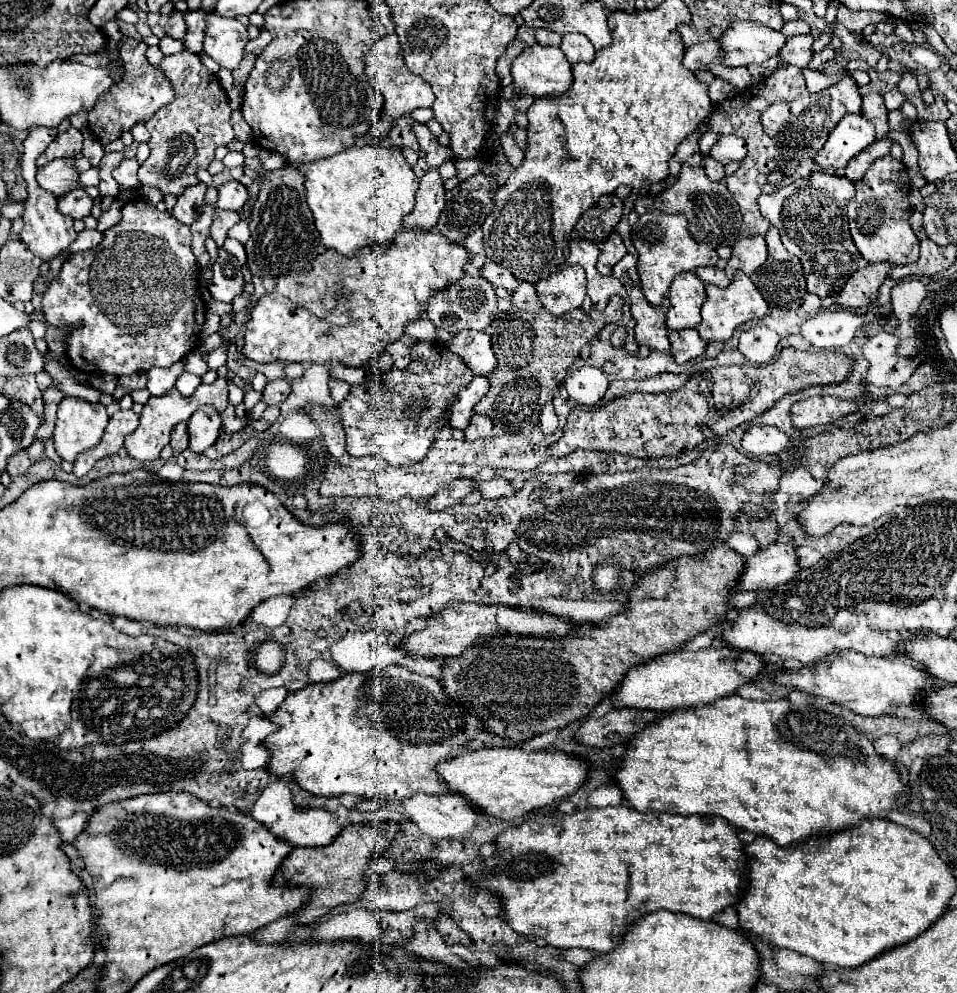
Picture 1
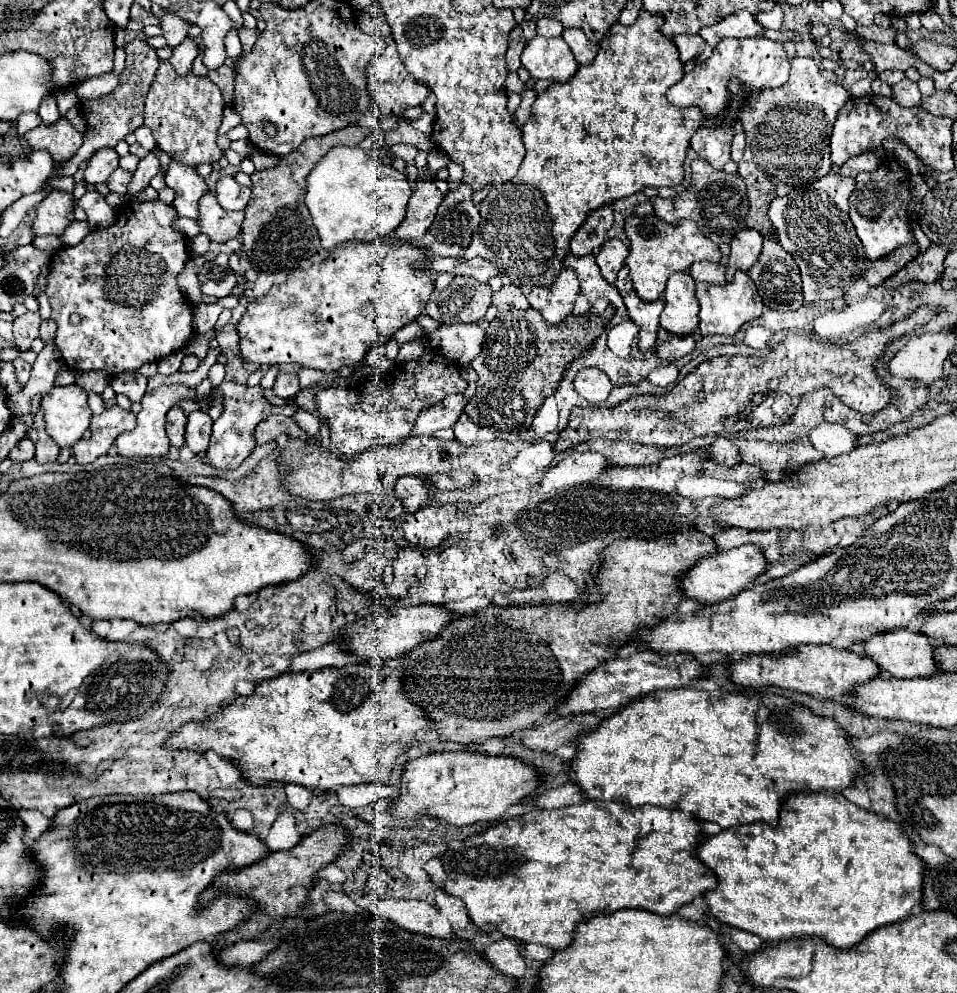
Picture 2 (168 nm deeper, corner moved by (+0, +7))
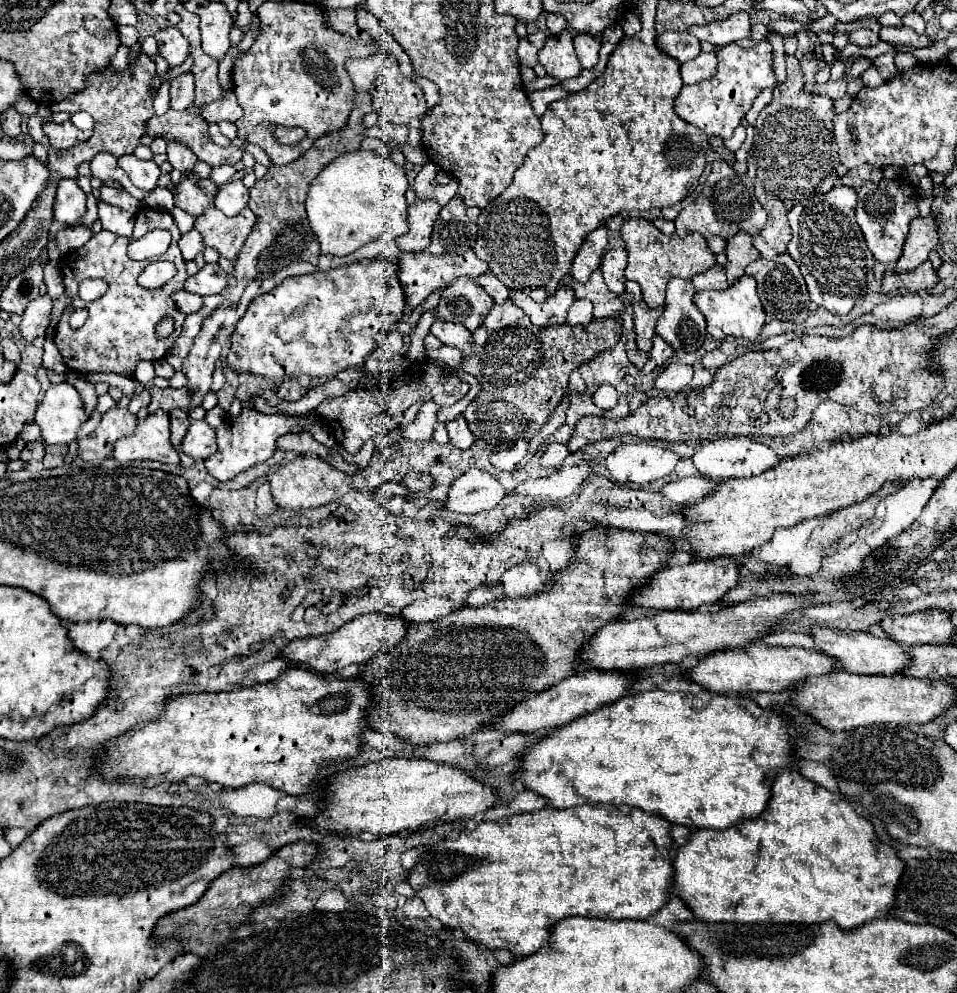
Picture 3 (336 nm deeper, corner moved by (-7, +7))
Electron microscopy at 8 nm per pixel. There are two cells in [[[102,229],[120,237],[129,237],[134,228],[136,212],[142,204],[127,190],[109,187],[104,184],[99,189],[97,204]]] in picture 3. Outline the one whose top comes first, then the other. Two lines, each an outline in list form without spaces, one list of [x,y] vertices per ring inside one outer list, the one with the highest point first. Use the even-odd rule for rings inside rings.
[[[104,184],[99,189],[99,201],[103,201],[105,204],[110,204],[111,206],[118,206],[118,208],[134,215],[142,207],[141,202],[133,198],[127,190],[109,187],[107,184]]]
[[[98,201],[97,204],[102,229],[120,237],[129,237],[134,228],[135,215],[126,210]]]

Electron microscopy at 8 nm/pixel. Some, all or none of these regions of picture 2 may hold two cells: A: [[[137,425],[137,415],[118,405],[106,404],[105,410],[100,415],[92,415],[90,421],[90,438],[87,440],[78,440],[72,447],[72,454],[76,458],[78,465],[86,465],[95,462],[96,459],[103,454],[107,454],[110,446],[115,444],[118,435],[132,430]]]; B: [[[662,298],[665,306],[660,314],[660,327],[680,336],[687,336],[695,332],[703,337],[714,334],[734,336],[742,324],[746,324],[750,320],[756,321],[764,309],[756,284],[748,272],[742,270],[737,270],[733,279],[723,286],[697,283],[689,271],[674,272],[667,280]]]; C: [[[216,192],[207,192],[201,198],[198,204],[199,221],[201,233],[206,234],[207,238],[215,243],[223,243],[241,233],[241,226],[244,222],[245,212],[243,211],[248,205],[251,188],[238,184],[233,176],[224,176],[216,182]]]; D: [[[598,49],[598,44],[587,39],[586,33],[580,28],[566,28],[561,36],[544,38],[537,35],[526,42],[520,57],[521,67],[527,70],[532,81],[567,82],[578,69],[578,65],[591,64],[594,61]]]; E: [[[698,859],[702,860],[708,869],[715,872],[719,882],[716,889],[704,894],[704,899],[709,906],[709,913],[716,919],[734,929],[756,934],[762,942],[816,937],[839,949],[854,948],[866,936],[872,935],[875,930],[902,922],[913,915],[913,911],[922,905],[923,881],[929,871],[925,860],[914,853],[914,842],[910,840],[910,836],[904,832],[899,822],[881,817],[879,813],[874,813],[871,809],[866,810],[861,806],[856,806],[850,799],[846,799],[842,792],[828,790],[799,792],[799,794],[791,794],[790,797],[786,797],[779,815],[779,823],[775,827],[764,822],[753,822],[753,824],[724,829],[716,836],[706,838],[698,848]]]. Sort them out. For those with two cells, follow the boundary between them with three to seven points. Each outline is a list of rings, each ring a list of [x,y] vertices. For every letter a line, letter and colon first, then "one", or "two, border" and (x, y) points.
A: one
B: two, border (696, 282), (694, 293), (698, 303), (697, 331)
C: two, border (215, 193), (216, 200), (225, 209), (242, 211)
D: two, border (561, 35), (571, 54), (579, 64)
E: one

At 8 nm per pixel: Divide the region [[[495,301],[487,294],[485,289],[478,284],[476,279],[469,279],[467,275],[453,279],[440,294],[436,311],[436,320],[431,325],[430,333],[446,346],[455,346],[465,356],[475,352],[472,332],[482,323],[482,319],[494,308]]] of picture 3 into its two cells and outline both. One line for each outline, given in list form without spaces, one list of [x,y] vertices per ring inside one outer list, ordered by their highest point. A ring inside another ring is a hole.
[[[467,275],[453,279],[440,294],[436,317],[446,322],[463,324],[467,330],[475,331],[482,319],[494,308],[495,301]]]
[[[436,317],[431,325],[430,333],[446,346],[455,346],[465,356],[475,352],[472,331],[467,330],[463,324],[446,322],[441,317]]]

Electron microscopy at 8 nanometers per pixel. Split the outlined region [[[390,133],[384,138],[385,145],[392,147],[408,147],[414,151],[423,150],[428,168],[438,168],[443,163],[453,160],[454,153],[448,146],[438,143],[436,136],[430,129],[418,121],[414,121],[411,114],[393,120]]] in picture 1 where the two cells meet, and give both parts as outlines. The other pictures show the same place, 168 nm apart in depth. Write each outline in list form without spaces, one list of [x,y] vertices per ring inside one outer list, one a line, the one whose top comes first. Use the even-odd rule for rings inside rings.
[[[411,114],[403,115],[403,118],[393,120],[393,127],[390,133],[384,138],[385,145],[392,147],[408,147],[414,151],[420,152],[418,140],[414,136],[411,126],[414,124]]]
[[[418,121],[411,126],[414,136],[418,140],[419,147],[424,152],[428,168],[438,168],[443,163],[453,160],[454,153],[448,146],[438,143],[436,136],[432,135],[430,129]]]

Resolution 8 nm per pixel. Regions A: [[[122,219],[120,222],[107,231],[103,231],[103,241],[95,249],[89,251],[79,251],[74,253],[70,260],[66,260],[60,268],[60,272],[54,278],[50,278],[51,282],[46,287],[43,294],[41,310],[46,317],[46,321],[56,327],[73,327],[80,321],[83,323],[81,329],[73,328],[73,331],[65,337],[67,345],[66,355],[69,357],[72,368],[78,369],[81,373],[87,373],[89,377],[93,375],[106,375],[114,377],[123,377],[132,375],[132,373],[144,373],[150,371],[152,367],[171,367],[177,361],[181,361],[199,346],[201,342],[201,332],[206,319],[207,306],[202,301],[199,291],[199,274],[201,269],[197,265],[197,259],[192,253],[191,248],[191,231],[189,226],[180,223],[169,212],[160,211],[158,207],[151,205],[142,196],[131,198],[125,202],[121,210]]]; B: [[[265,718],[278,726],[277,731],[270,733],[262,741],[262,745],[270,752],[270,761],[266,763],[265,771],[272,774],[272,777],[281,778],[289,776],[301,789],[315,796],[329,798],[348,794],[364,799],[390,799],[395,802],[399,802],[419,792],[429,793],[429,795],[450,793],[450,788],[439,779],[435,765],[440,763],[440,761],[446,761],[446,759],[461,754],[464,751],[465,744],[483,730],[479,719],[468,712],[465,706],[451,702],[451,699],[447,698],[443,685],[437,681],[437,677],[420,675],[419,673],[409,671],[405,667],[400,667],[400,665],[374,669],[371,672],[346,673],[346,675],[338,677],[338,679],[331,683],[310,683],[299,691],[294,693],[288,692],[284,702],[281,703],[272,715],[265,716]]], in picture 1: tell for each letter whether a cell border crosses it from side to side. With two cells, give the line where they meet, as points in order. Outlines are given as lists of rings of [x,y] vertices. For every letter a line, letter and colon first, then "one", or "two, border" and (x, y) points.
A: one
B: one

